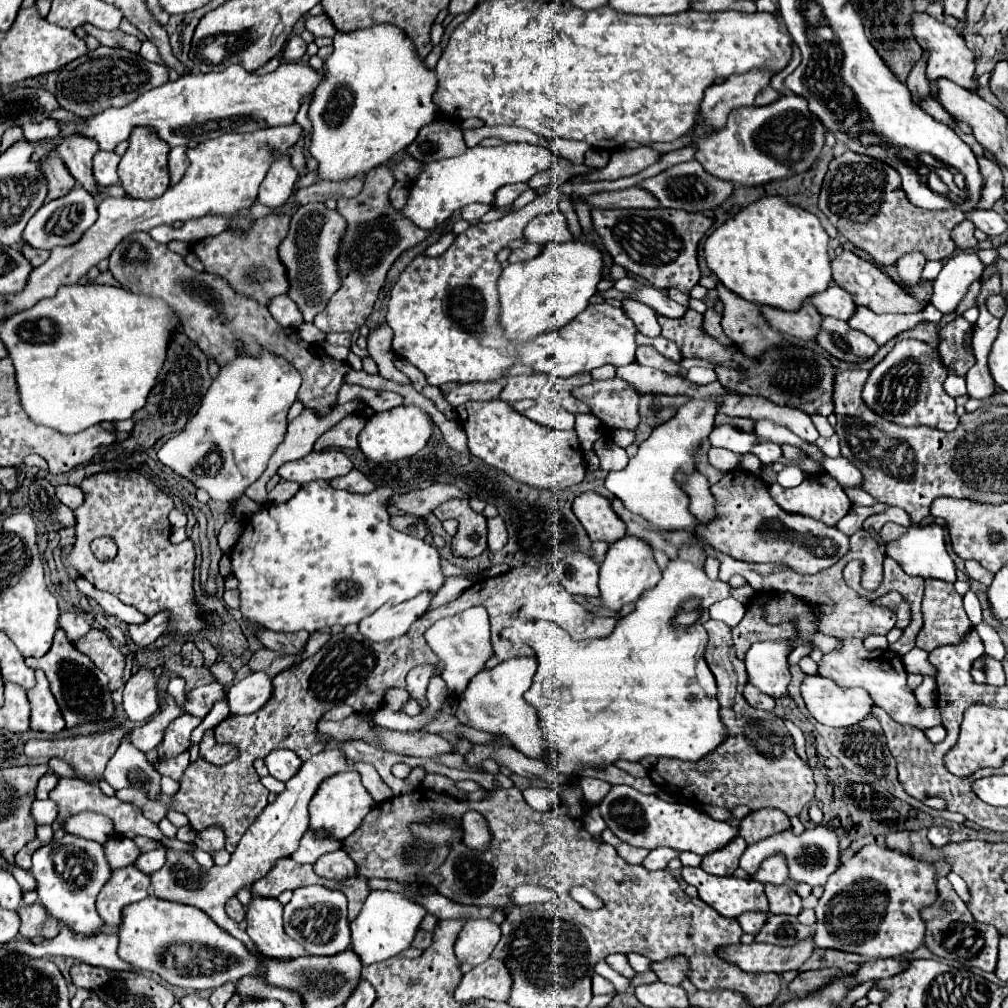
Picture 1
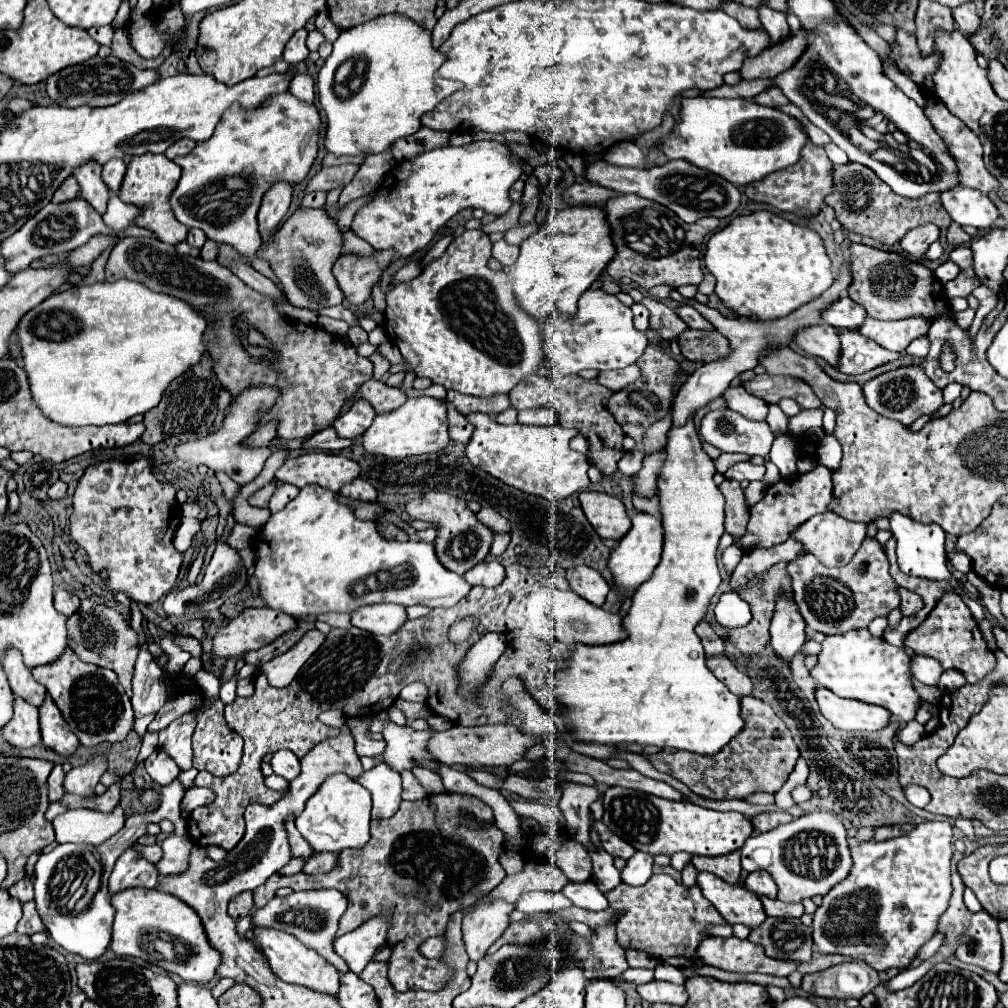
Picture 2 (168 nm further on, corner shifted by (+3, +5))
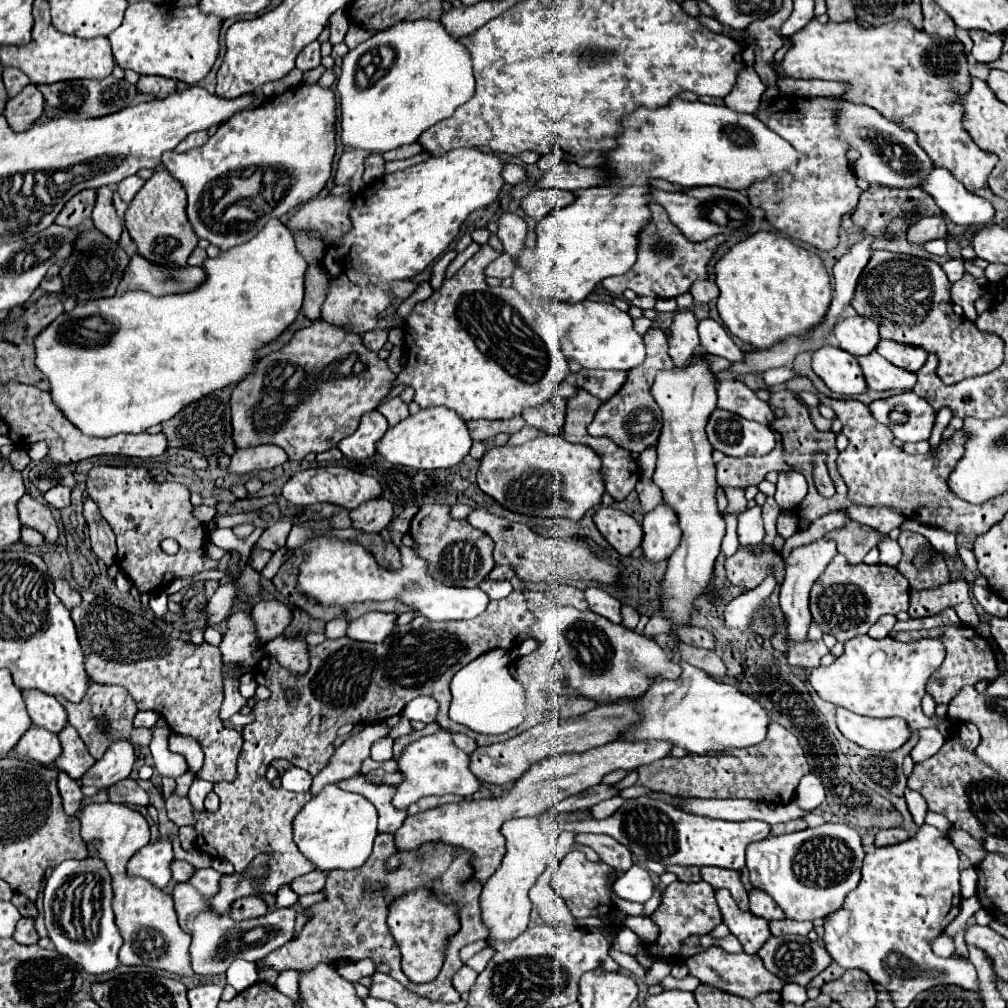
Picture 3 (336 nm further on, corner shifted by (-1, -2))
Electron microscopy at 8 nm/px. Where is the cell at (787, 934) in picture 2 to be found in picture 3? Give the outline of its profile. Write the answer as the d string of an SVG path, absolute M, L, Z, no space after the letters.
M803 935L769 937L757 955L773 975L803 987L831 963L829 953Z

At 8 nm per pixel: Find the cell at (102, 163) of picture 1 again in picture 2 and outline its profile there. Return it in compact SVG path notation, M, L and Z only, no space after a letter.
M109 160L109 164L103 166L103 180L111 192L117 192L121 188L125 170L127 170L127 166L123 160Z

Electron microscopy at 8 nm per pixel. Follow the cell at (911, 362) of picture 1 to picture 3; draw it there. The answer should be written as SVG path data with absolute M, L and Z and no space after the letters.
M913 391L899 393L887 399L869 403L873 417L887 425L899 441L923 441L929 439L935 411L929 401L915 395Z

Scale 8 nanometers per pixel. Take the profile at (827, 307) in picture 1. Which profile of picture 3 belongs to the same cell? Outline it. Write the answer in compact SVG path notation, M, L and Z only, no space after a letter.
M861 315L847 317L835 325L835 337L839 347L851 355L867 355L879 343L879 329L873 319L863 319Z

